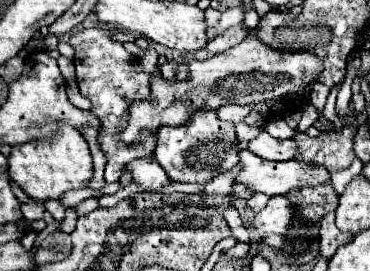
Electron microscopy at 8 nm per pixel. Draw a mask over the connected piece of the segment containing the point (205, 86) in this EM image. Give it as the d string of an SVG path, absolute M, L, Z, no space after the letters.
M254 31L240 45L224 51L222 55L216 55L216 57L212 57L208 61L192 61L188 65L192 79L188 79L188 81L168 81L168 79L164 79L158 65L159 55L152 47L148 48L143 50L144 55L139 61L145 72L156 73L156 75L152 77L150 82L150 101L136 101L130 107L128 127L120 133L120 139L126 145L138 141L142 129L150 129L152 133L156 133L162 125L172 125L172 127L184 125L192 117L194 109L218 109L222 105L234 105L234 103L236 105L262 103L262 101L276 99L276 97L292 97L292 99L296 99L296 97L300 97L304 93L304 89L306 89L308 83L312 83L312 81L316 81L320 77L320 71L322 71L322 61L318 61L318 57L314 57L314 53L270 49L268 45L262 45L262 41L256 39L256 33Z

